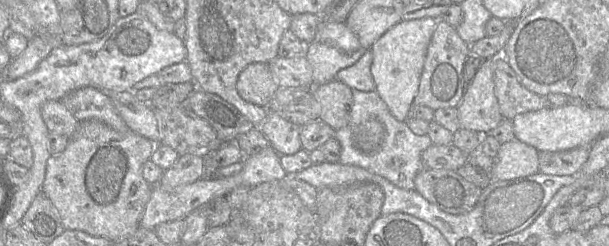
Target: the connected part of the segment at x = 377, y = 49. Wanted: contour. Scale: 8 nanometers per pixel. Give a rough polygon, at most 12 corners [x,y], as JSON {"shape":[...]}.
{"shape":[[402,20],[370,48],[375,91],[398,121],[418,92],[437,21]]}

